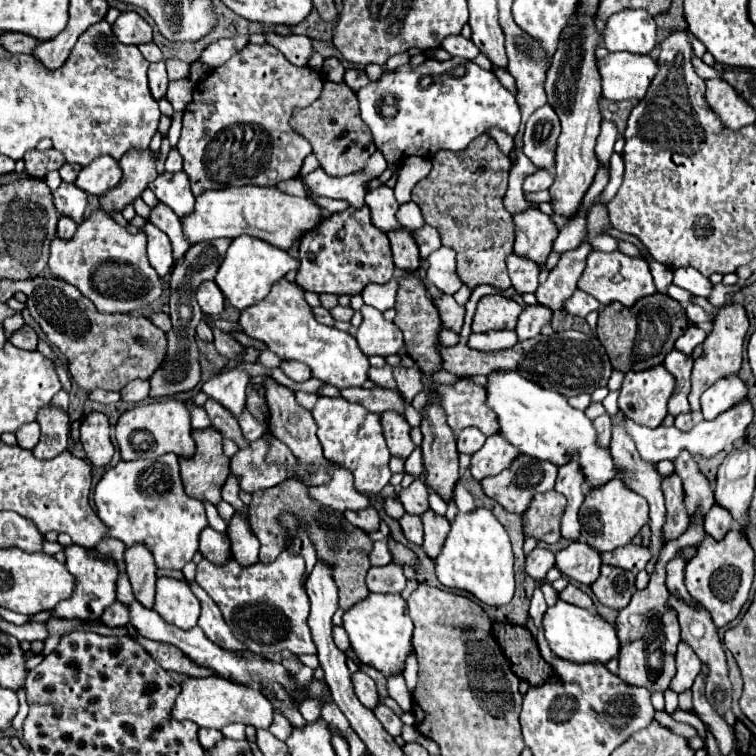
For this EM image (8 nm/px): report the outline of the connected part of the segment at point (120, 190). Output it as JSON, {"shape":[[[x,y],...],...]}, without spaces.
{"shape":[[[149,150],[127,152],[119,160],[123,178],[115,188],[99,196],[99,208],[103,208],[103,212],[113,216],[113,212],[123,212],[127,204],[133,204],[133,200],[141,196],[147,184],[157,178],[155,162],[157,158],[153,158]]]}

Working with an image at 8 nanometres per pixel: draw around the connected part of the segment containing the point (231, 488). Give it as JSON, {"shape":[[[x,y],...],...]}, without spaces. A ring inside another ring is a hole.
{"shape":[[[229,476],[227,482],[225,482],[225,486],[223,486],[223,500],[225,500],[227,504],[231,504],[231,506],[235,508],[235,512],[245,518],[247,506],[245,506],[237,496],[239,496],[239,484],[235,482],[235,476]]]}

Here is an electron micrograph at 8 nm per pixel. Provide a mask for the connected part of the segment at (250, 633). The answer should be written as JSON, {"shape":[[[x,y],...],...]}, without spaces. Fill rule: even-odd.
{"shape":[[[287,548],[281,556],[271,564],[253,564],[249,568],[241,568],[235,558],[223,566],[215,566],[209,560],[201,560],[197,564],[197,584],[211,596],[211,600],[219,606],[227,626],[233,634],[247,644],[247,648],[255,654],[281,654],[281,650],[289,650],[295,656],[313,652],[309,648],[309,598],[305,588],[299,584],[305,570],[305,562],[301,556],[293,556]]]}

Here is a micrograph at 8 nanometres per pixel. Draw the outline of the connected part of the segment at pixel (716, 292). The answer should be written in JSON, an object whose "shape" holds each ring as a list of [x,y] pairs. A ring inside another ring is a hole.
{"shape":[[[739,281],[739,284],[734,286],[726,286],[722,283],[714,285],[714,288],[708,297],[710,303],[714,306],[721,306],[725,303],[725,298],[728,293],[735,293],[745,287],[746,281]]]}

